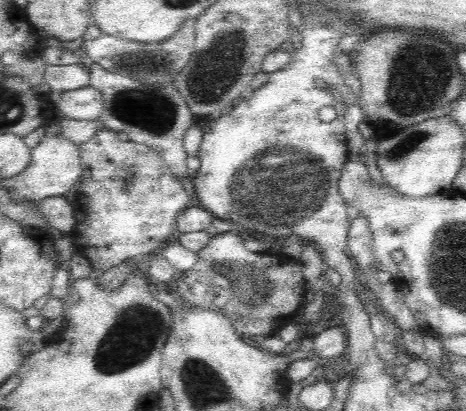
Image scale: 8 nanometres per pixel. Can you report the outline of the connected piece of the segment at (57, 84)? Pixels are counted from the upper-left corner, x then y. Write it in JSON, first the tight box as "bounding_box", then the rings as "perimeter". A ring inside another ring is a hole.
{"bounding_box":[44,64,90,92],"perimeter":[[[78,64],[71,65],[47,65],[44,80],[51,90],[68,92],[84,88],[90,84],[90,72]]]}

